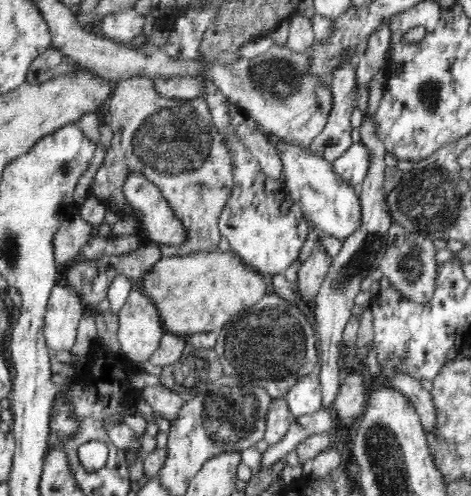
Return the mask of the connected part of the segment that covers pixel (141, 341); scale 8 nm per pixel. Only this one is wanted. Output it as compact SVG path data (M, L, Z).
M134 285L118 315L123 355L135 362L149 360L166 334L157 305L140 286Z

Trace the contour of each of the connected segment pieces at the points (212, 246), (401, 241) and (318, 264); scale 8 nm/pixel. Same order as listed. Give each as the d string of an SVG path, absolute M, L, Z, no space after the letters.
M136 76L115 82L105 107L104 121L113 132L112 144L106 152L103 163L93 176L93 181L89 186L90 197L103 203L114 202L124 217L131 216L141 221L138 211L134 211L126 201L123 184L129 172L142 172L162 191L164 199L168 200L176 217L188 230L186 243L176 247L158 245L161 254L168 257L186 256L199 251L219 251L218 245L221 238L219 219L233 191L234 165L232 145L228 143L228 138L218 131L218 127L212 124L212 115L208 110L206 99L204 97L194 100L171 99L158 95L157 89L154 88L154 80L150 77Z
M396 222L391 224L387 238L388 247L379 265L380 272L384 273L391 286L396 287L404 298L418 304L430 302L434 296L439 268L433 241L428 235L409 232Z
M319 232L312 255L301 264L298 270L295 289L299 300L309 303L318 294L330 266L332 266L332 261L322 247L322 234Z

